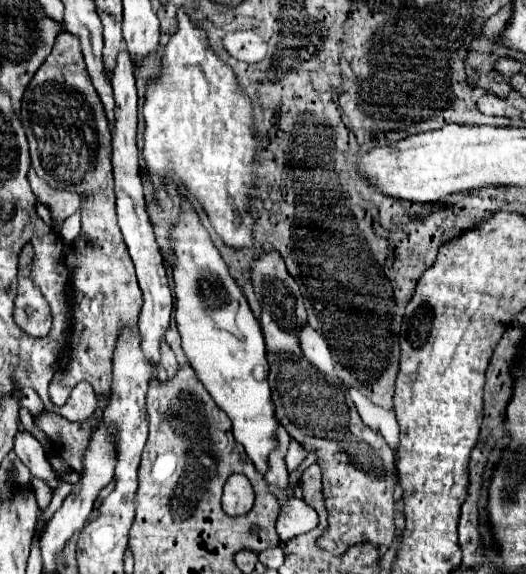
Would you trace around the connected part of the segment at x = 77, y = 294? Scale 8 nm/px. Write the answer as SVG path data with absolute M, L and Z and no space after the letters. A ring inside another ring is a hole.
M67 31L57 35L51 55L35 73L23 95L21 121L29 139L31 163L37 175L45 179L53 189L87 195L87 201L81 205L81 233L73 241L73 247L79 253L77 271L73 273L73 329L65 359L61 359L61 367L49 383L49 397L55 405L65 405L77 381L91 383L99 397L97 411L93 415L95 423L93 419L89 419L87 423L69 423L67 419L51 413L41 413L39 417L35 417L35 425L49 435L49 441L57 455L61 455L61 459L67 461L73 471L81 473L89 439L95 425L101 421L105 405L109 403L115 345L125 327L137 325L141 313L141 289L135 279L133 261L129 259L123 235L117 225L109 123L103 111L103 103L95 87L91 85L81 55L81 43L77 43L75 35L69 35ZM97 293L105 295L105 303L103 311L99 315L93 315L89 307Z

